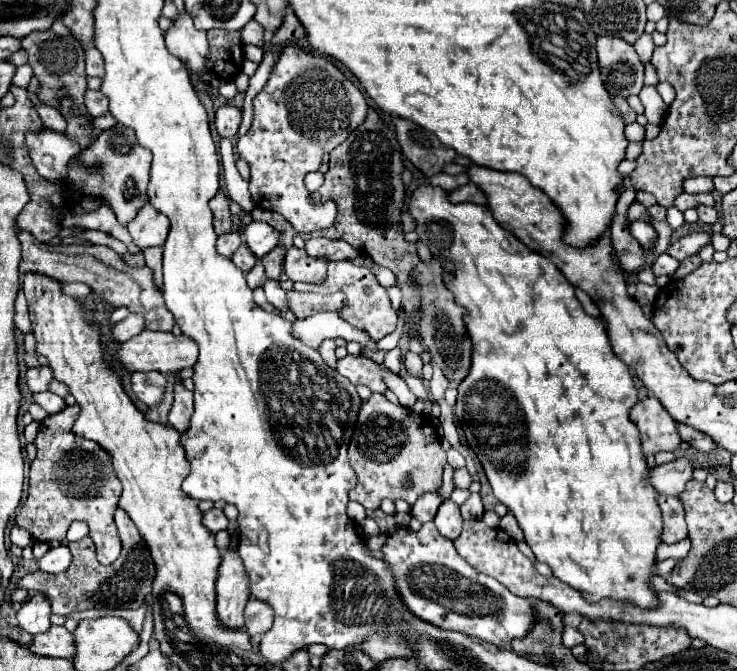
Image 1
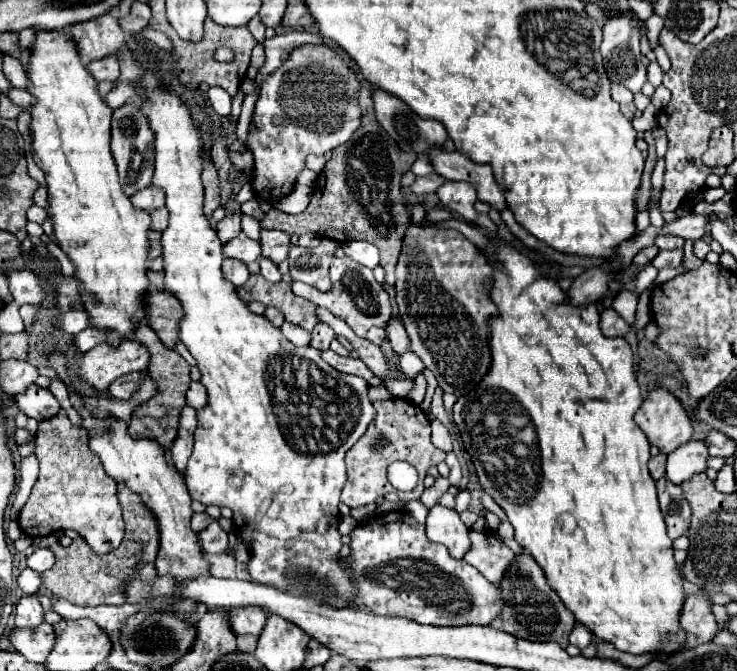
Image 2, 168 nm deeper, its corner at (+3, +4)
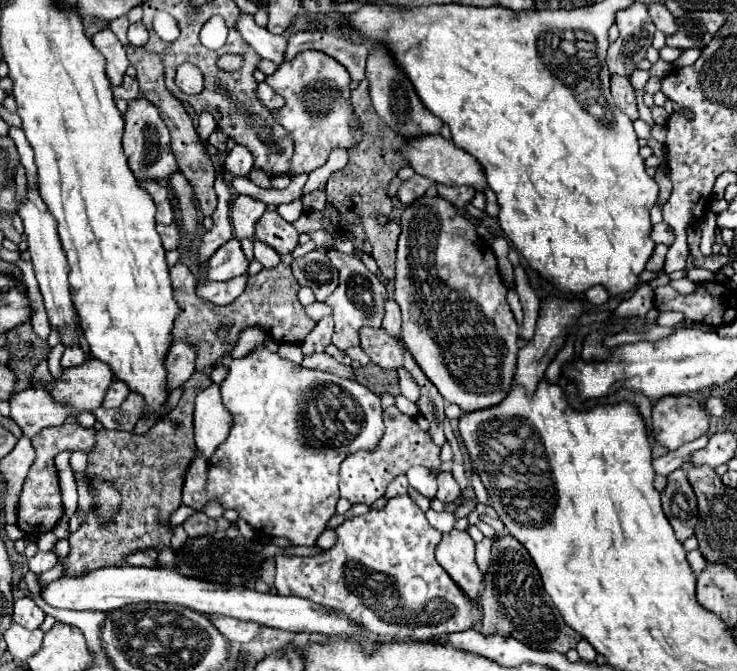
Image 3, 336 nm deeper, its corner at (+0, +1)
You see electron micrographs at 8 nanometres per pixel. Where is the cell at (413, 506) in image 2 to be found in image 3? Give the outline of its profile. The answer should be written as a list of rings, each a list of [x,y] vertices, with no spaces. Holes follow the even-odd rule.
[[[429,510],[427,512],[427,520],[441,532],[451,532],[453,530],[453,524],[455,524],[455,516],[451,512],[433,512]]]

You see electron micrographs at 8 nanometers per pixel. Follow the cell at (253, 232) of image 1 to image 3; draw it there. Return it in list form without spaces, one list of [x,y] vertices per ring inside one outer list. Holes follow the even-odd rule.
[[[231,238],[227,244],[223,244],[209,260],[207,264],[207,280],[215,282],[227,282],[231,278],[243,276],[247,272],[247,258],[241,250],[239,240]]]

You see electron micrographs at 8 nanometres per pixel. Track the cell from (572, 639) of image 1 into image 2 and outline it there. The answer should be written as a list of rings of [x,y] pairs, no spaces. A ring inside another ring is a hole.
[[[574,625],[572,633],[570,633],[570,643],[584,649],[590,643],[590,631],[584,629],[584,625]]]

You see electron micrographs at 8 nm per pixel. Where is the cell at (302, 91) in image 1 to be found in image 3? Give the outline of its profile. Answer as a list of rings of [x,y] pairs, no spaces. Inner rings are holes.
[[[301,52],[293,60],[283,62],[273,76],[267,76],[265,82],[285,100],[281,110],[273,110],[273,118],[277,118],[295,140],[291,176],[301,172],[309,174],[323,166],[333,148],[351,148],[353,144],[359,144],[361,128],[353,130],[347,124],[355,118],[349,100],[351,76],[341,64],[337,64],[337,60],[331,60],[331,56],[323,52]]]

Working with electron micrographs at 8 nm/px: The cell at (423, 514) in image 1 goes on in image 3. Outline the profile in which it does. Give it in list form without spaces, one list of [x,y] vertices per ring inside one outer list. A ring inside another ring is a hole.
[[[441,472],[437,480],[439,480],[437,498],[439,498],[441,502],[445,502],[445,504],[449,504],[449,502],[457,502],[459,496],[461,496],[461,488],[459,488],[459,484],[455,482],[453,474],[451,474],[451,472]]]

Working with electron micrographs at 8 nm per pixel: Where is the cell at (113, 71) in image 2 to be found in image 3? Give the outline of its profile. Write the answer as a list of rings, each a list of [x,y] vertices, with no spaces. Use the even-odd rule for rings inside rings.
[[[125,76],[121,86],[113,86],[113,94],[115,98],[123,98],[123,100],[135,100],[139,98],[139,84],[135,78]]]

